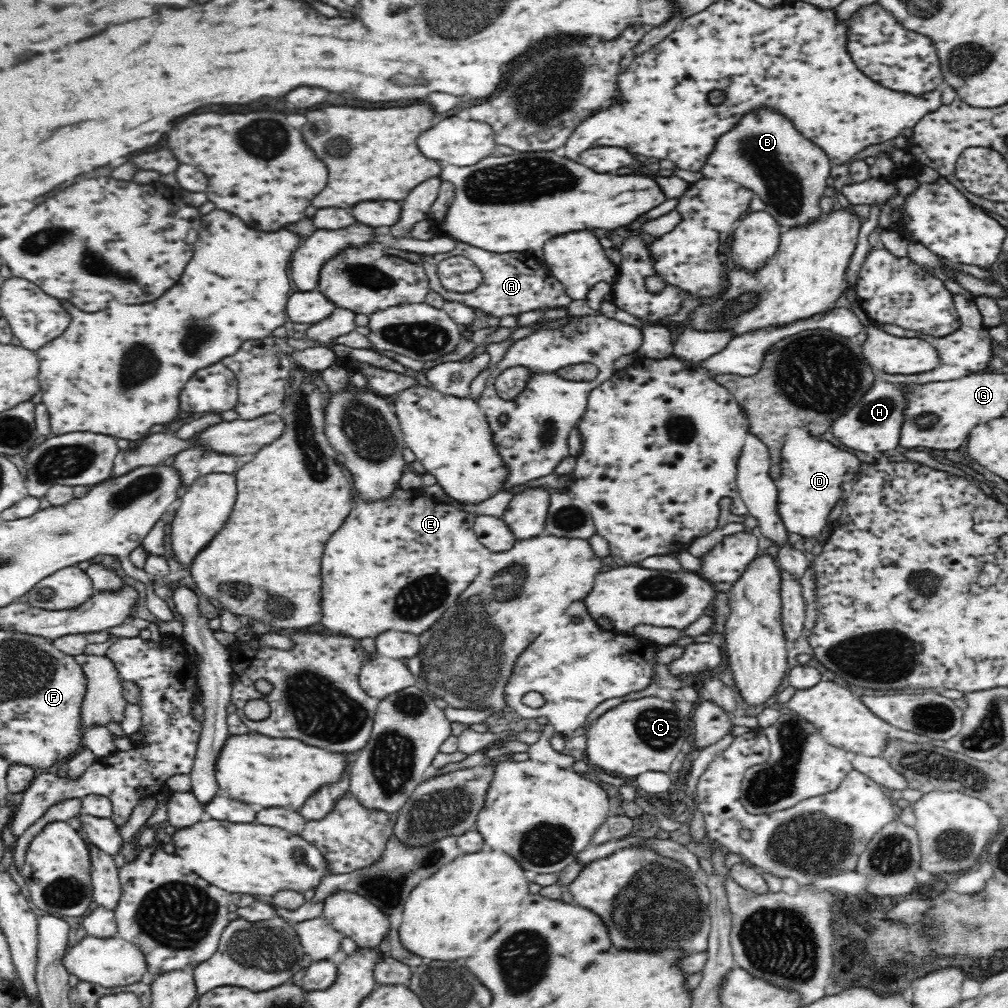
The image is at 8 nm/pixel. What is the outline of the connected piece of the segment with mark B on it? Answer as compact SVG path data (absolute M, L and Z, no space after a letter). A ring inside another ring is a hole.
M768 107L752 110L748 116L744 116L744 120L736 122L729 132L720 136L711 156L699 171L704 178L712 177L712 180L718 182L732 182L756 192L767 204L765 211L776 219L782 228L781 232L784 232L788 228L806 226L823 216L819 204L824 196L824 188L827 187L826 178L830 176L832 164L828 155L820 152L820 148L810 139L804 140L804 135L800 131L796 132L796 127L792 128L792 124L784 120L784 115L780 116L780 112L768 110Z

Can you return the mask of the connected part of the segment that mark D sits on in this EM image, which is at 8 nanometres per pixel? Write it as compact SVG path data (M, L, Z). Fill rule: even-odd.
M791 428L781 448L781 475L775 480L778 501L777 511L787 531L803 538L818 536L830 524L828 516L843 495L842 484L856 476L860 460L826 440L816 440L807 428Z

